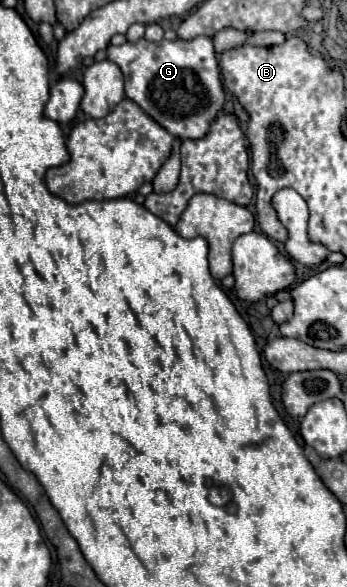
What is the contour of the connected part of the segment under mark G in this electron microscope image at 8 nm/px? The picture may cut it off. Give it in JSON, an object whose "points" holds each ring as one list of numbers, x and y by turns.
{"points":[[209,36,159,42,141,38,121,46,107,46,107,60,121,68,125,76,125,96,139,104,151,120,161,124,171,136,179,140,201,140,207,136,211,124,225,108,221,70,213,48,213,38]]}

